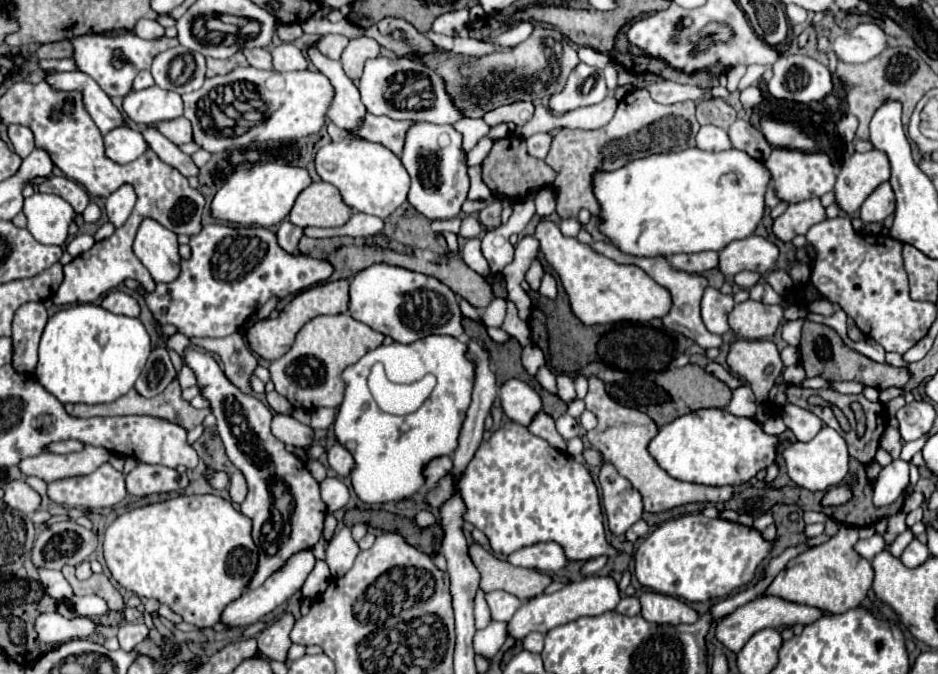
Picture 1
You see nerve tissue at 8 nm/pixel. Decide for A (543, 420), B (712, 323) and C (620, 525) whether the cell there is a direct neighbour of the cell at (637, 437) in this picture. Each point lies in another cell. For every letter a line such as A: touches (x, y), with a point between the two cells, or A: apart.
A: apart
B: apart
C: touches (620, 473)

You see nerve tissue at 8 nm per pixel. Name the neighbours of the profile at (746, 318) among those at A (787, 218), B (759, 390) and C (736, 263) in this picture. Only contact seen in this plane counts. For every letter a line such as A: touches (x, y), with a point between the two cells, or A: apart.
A: apart
B: touches (754, 339)
C: apart

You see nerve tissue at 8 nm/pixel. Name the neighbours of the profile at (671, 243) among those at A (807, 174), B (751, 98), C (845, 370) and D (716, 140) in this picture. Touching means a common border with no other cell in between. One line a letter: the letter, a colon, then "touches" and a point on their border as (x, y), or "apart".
A: touches (768, 171)
B: apart
C: apart
D: touches (712, 151)

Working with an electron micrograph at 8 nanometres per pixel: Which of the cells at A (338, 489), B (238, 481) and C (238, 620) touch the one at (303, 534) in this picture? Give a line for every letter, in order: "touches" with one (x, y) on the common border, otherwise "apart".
A: touches (322, 498)
B: touches (245, 482)
C: touches (278, 568)

